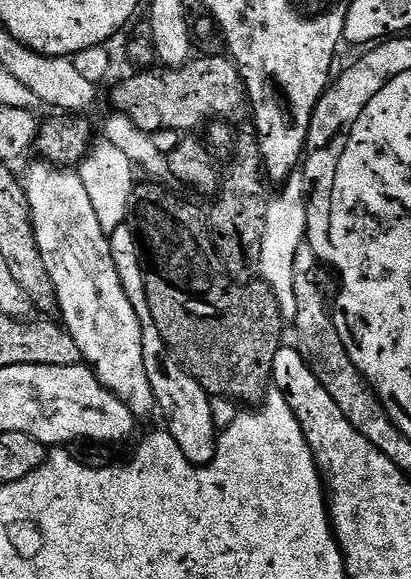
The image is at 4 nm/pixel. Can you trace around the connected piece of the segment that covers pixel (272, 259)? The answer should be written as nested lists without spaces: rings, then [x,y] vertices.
[[[296,171],[287,178],[279,194],[267,202],[265,215],[265,236],[261,239],[261,259],[259,277],[273,291],[279,300],[279,310],[284,322],[294,322],[297,315],[297,299],[293,295],[293,262],[297,259],[297,247],[305,243],[307,236],[308,186],[302,172]]]

